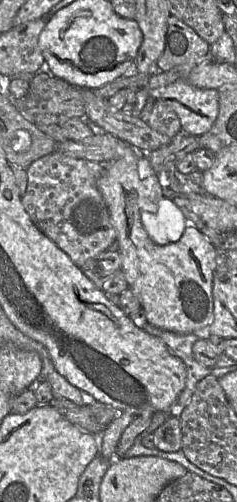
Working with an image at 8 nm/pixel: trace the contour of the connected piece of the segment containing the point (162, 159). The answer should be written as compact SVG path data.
M181 130L168 145L147 153L146 156L156 173L160 171L173 172L177 170L176 164L184 156L198 149L201 149L199 137L192 136Z

